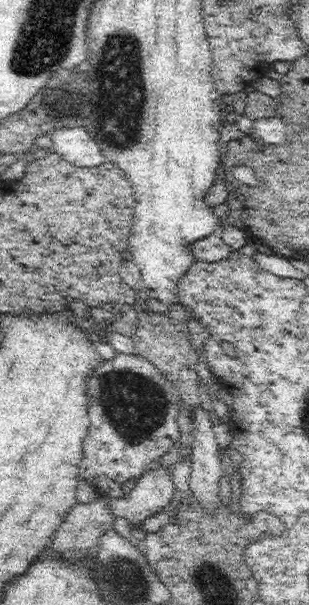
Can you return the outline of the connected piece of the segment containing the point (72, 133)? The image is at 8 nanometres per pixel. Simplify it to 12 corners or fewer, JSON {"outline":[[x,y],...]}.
{"outline":[[88,128],[50,134],[56,152],[78,166],[105,161]]}

